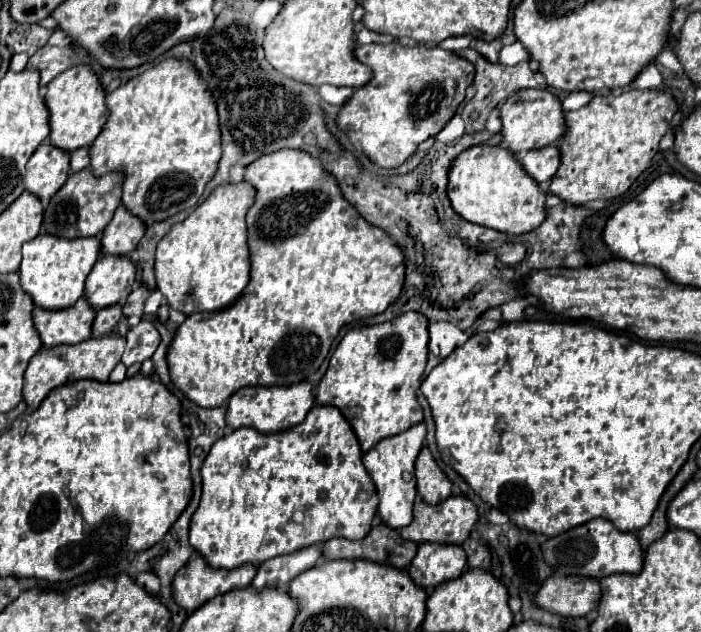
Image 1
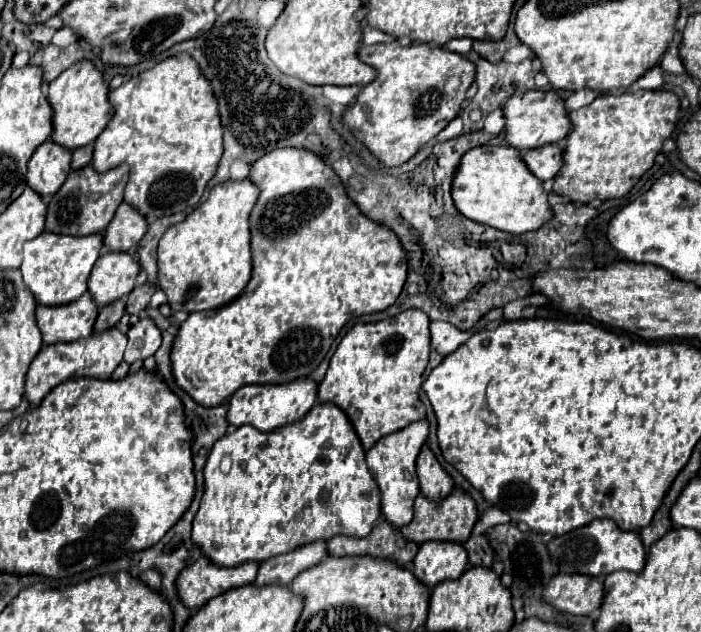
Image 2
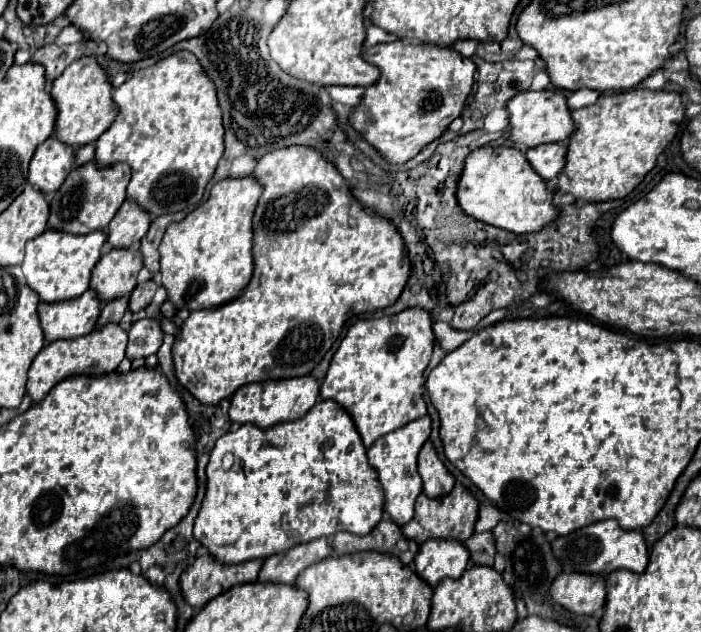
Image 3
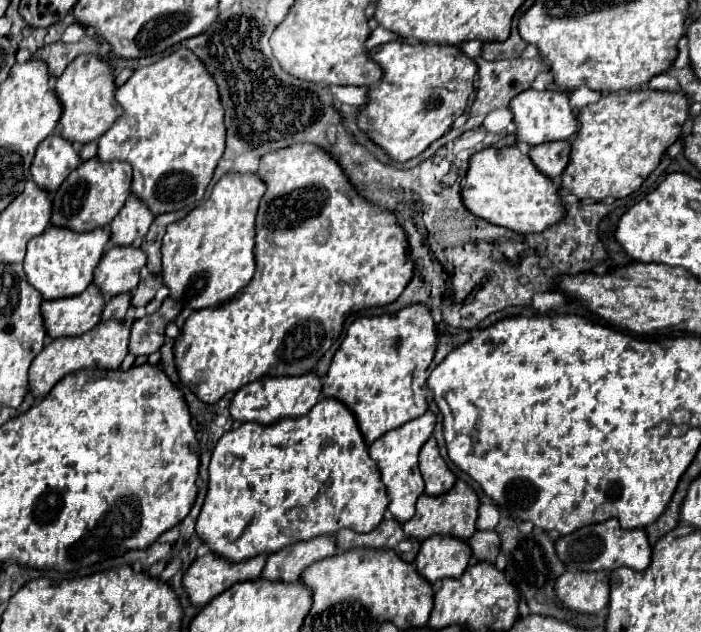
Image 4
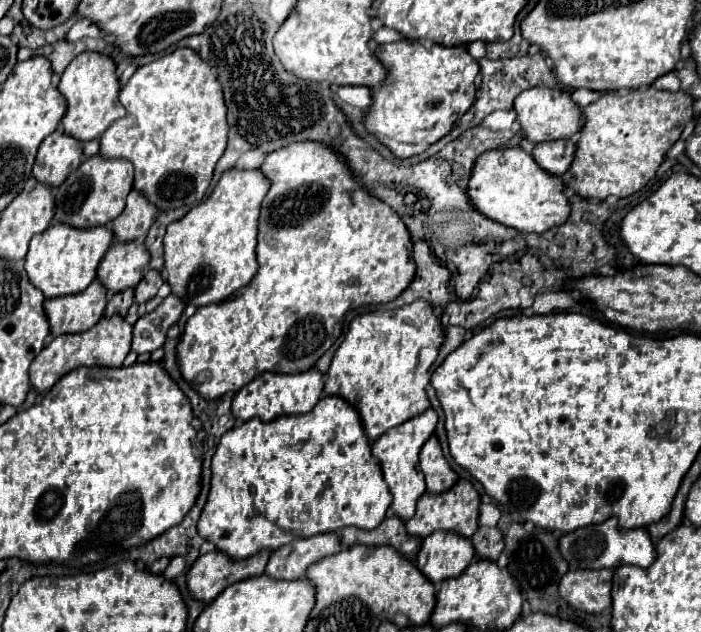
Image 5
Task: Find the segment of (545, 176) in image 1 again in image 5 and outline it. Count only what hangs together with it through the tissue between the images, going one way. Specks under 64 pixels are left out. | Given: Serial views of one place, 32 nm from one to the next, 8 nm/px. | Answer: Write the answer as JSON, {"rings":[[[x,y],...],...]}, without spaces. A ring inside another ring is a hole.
{"rings":[[[564,138],[536,144],[532,156],[544,170],[562,176],[572,166],[574,152],[576,152],[576,138]]]}

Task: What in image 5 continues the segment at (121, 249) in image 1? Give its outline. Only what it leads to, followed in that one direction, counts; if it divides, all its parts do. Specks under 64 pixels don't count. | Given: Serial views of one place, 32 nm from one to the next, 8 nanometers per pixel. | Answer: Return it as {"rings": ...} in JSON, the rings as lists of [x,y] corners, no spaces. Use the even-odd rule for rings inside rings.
{"rings":[[[132,190],[128,194],[124,212],[112,222],[116,240],[118,242],[130,242],[130,240],[144,242],[156,216],[158,216],[158,210],[154,208],[154,204],[150,204],[150,200],[142,192]]]}

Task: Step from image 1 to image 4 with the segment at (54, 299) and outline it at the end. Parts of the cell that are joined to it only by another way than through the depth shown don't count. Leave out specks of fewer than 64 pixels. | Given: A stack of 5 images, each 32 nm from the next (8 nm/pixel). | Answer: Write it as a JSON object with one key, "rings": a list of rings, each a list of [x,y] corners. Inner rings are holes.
{"rings":[[[62,226],[46,228],[44,234],[28,242],[24,258],[24,272],[28,276],[28,282],[44,296],[44,300],[82,294],[92,284],[94,268],[98,266],[108,240],[110,240],[110,230],[106,228],[96,228],[90,232],[74,232]]]}

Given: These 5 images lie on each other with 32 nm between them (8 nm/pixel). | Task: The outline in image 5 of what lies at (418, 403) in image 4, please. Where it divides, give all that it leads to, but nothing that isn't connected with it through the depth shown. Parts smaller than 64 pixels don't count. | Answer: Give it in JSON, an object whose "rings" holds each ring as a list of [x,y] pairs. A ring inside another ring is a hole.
{"rings":[[[414,300],[394,310],[358,314],[332,358],[324,392],[342,396],[356,406],[368,438],[374,440],[388,428],[418,416],[430,406],[426,386],[430,384],[430,366],[442,342],[444,326],[426,300]]]}

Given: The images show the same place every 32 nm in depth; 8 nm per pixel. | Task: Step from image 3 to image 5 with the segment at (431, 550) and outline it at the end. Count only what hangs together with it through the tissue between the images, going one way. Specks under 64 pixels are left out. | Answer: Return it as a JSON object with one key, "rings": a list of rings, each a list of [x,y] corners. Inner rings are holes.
{"rings":[[[436,530],[422,540],[416,564],[428,580],[440,584],[446,578],[460,576],[474,556],[476,552],[470,538],[458,536],[456,532]]]}

